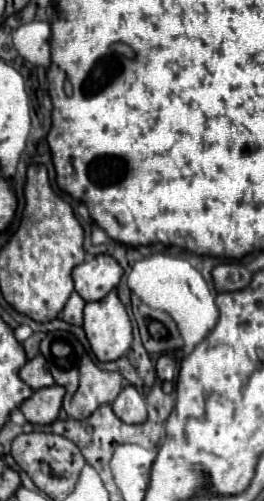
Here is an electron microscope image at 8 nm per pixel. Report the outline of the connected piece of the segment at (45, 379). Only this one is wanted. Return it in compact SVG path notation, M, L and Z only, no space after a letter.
M36 355L34 359L26 361L26 365L20 369L20 379L34 391L54 385L54 379L52 379L52 375L46 367L46 359L42 355Z

